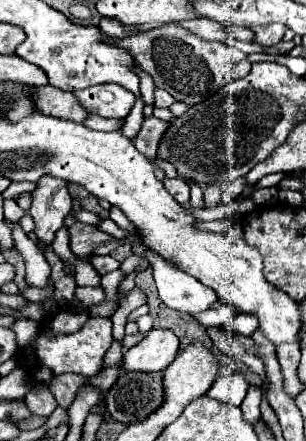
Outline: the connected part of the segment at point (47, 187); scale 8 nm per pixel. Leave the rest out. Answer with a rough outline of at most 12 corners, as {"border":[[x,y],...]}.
{"border":[[39,179],[27,213],[37,247],[53,243],[73,201],[67,181]]}

